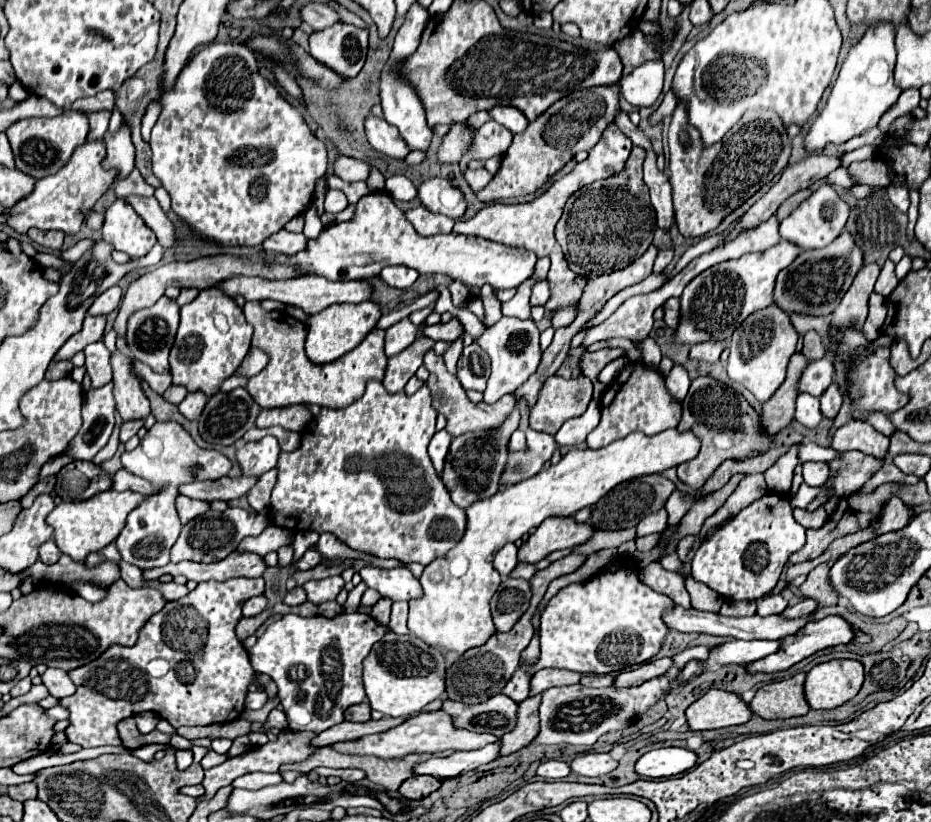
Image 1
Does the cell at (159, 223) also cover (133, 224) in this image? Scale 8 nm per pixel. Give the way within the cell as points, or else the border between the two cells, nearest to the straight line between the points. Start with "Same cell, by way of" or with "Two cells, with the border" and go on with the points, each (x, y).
Two cells, with the border (124, 199), (155, 233), (158, 243)

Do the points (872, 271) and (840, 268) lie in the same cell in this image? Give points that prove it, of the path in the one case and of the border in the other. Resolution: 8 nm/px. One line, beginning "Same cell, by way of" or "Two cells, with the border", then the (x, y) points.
Two cells, with the border (830, 318), (833, 310), (839, 305), (841, 298), (851, 287), (855, 276), (859, 273), (864, 263)

